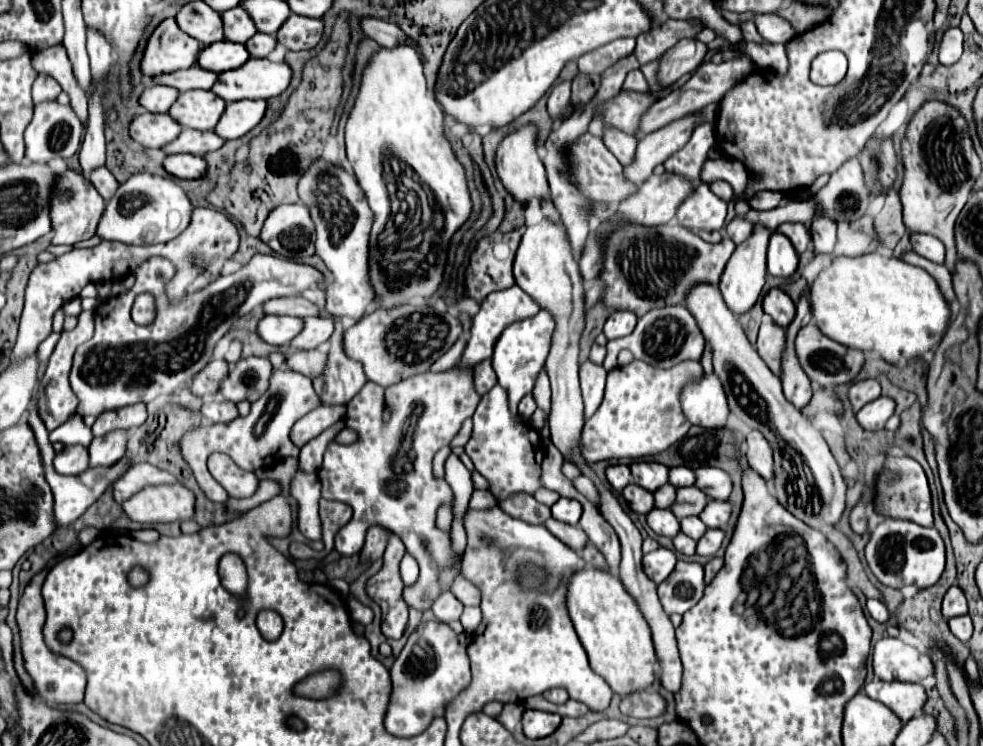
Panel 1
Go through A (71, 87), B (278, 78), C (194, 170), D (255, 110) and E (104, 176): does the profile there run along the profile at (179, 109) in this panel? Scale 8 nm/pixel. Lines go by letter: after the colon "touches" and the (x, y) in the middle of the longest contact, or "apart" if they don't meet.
A: apart
B: touches (218, 96)
C: apart
D: touches (220, 116)
E: apart

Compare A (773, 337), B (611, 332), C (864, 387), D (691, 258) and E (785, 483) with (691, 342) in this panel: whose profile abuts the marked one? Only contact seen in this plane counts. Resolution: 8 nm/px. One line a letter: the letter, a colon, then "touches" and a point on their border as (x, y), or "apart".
A: apart
B: touches (626, 335)
C: apart
D: touches (661, 307)
E: touches (695, 321)

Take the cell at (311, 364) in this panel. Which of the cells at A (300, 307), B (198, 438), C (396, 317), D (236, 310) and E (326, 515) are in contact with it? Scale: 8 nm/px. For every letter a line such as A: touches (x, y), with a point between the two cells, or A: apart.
A: apart
B: touches (297, 371)
C: apart
D: apart
E: apart

